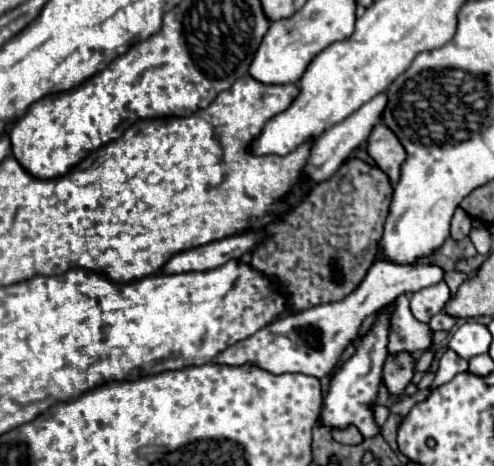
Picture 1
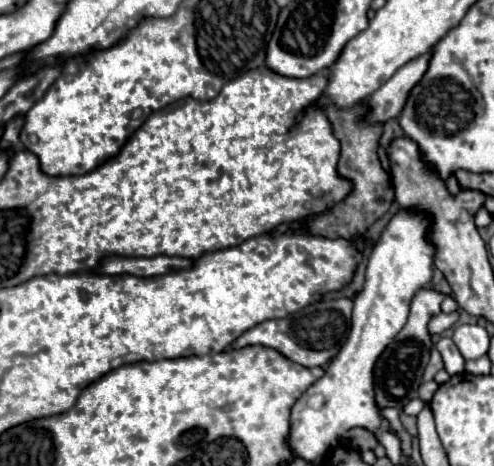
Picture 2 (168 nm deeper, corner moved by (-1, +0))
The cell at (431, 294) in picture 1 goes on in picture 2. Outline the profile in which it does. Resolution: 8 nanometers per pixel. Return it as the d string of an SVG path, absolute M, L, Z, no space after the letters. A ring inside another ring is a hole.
M431 288L419 290L411 300L407 324L379 356L375 370L373 370L373 384L375 384L375 402L381 410L383 408L401 410L417 396L417 388L423 382L423 370L429 362L429 352L433 348L427 324L429 324L431 316L441 312L441 302L443 302L443 294L439 294Z

